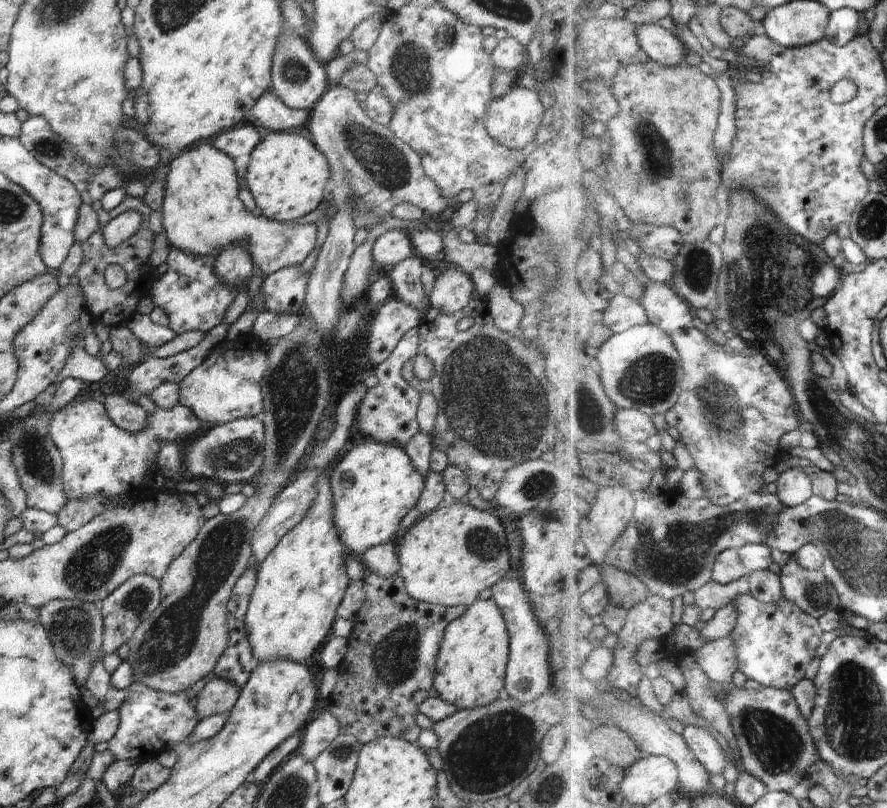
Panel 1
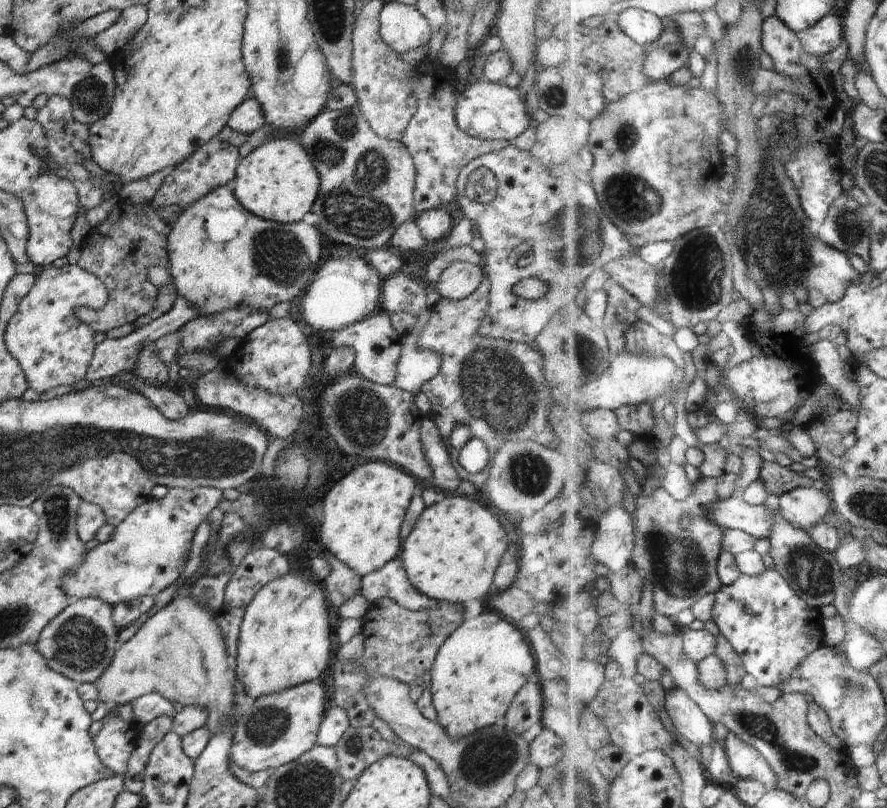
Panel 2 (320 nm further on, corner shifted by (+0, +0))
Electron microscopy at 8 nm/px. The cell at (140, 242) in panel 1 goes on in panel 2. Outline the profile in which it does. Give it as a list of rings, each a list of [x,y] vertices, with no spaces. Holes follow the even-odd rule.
[[[120,199],[102,224],[92,227],[81,242],[81,256],[77,265],[97,276],[106,287],[108,300],[94,316],[84,316],[86,323],[96,333],[106,333],[112,328],[132,324],[144,314],[150,314],[158,296],[158,287],[150,282],[150,266],[168,268],[167,236],[183,208],[176,205],[154,207],[150,202],[133,204]]]

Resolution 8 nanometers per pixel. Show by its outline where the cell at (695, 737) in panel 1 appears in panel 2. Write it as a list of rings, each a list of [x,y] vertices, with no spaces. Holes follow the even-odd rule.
[[[676,687],[670,691],[666,709],[681,734],[694,744],[710,744],[714,740],[712,720],[685,690]]]

